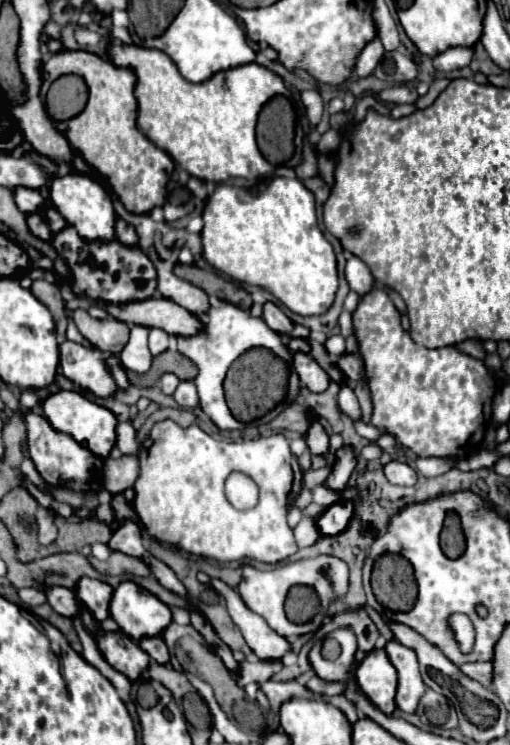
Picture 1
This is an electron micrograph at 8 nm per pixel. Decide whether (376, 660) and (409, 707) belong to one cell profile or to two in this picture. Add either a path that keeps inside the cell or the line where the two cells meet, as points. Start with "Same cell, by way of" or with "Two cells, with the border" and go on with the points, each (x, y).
Two cells, with the border (384, 649), (387, 652), (389, 661), (397, 670), (396, 708)

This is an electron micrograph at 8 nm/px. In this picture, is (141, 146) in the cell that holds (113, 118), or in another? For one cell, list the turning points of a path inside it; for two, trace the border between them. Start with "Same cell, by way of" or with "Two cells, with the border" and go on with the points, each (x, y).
Same cell, by way of (140, 143)

